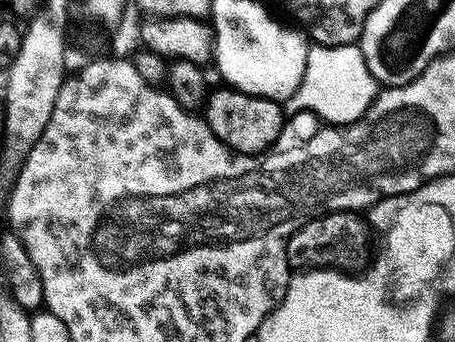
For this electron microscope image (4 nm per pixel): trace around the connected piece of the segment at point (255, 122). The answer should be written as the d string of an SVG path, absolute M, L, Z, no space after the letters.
M232 87L215 88L208 94L203 109L203 119L211 131L227 148L235 153L259 154L272 149L277 137L285 127L287 113L276 101L266 97L253 97L250 93L241 93Z

